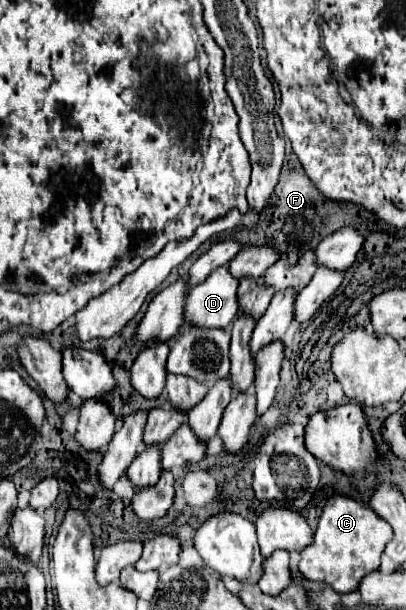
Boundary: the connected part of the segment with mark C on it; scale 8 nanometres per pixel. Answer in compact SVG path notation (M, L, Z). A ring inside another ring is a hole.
M334 495L322 509L314 541L302 551L298 569L310 581L330 583L332 589L338 593L356 591L358 581L378 569L380 555L390 537L390 525L386 525L386 521L382 521L382 517L378 517L378 513L374 513L368 505L352 497Z

